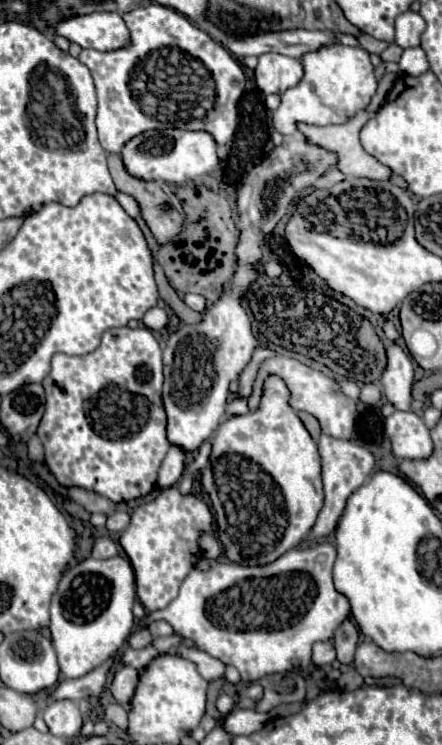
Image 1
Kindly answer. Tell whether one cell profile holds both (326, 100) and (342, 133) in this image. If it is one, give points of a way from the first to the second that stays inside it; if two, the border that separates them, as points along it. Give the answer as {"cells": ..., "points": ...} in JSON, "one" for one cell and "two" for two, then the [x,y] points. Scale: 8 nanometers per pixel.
{"cells":"two","points":[[298,134],[297,125],[299,122],[320,127],[344,124],[349,118],[354,117],[359,110],[365,109]]}

